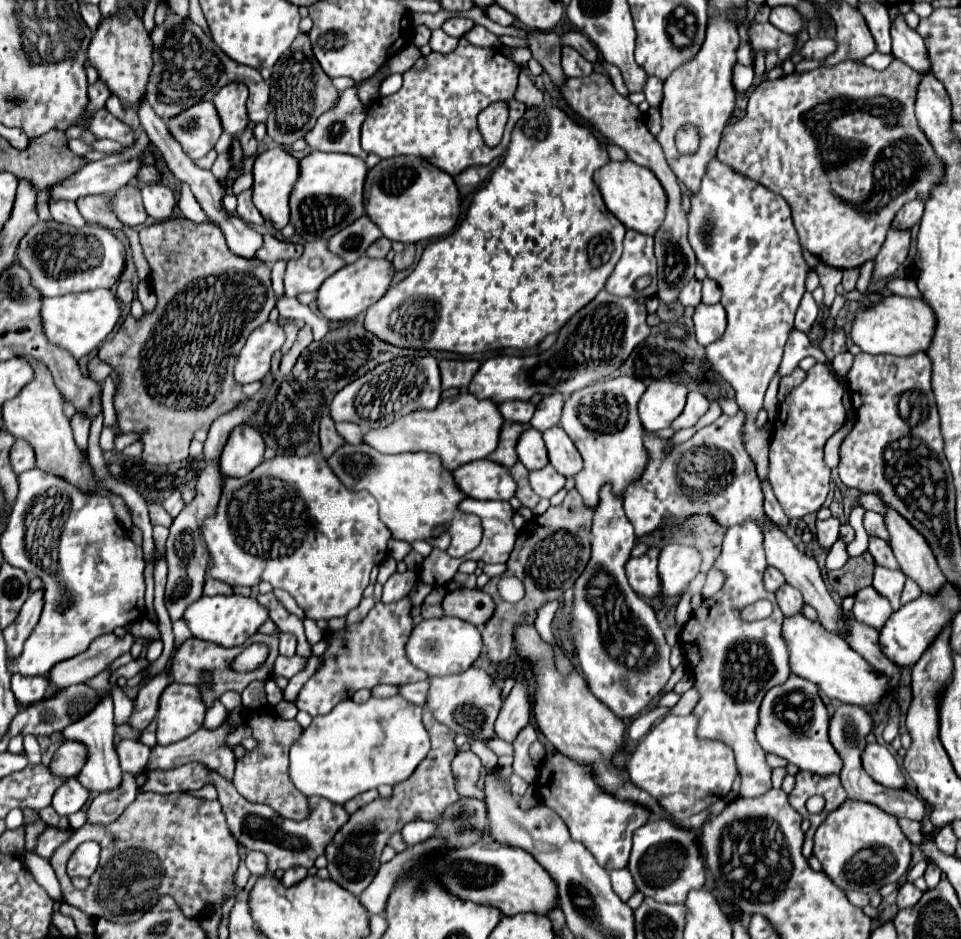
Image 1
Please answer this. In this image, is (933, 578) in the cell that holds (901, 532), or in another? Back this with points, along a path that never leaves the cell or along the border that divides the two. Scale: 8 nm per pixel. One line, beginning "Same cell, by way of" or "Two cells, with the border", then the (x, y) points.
Same cell, by way of (929, 578)

